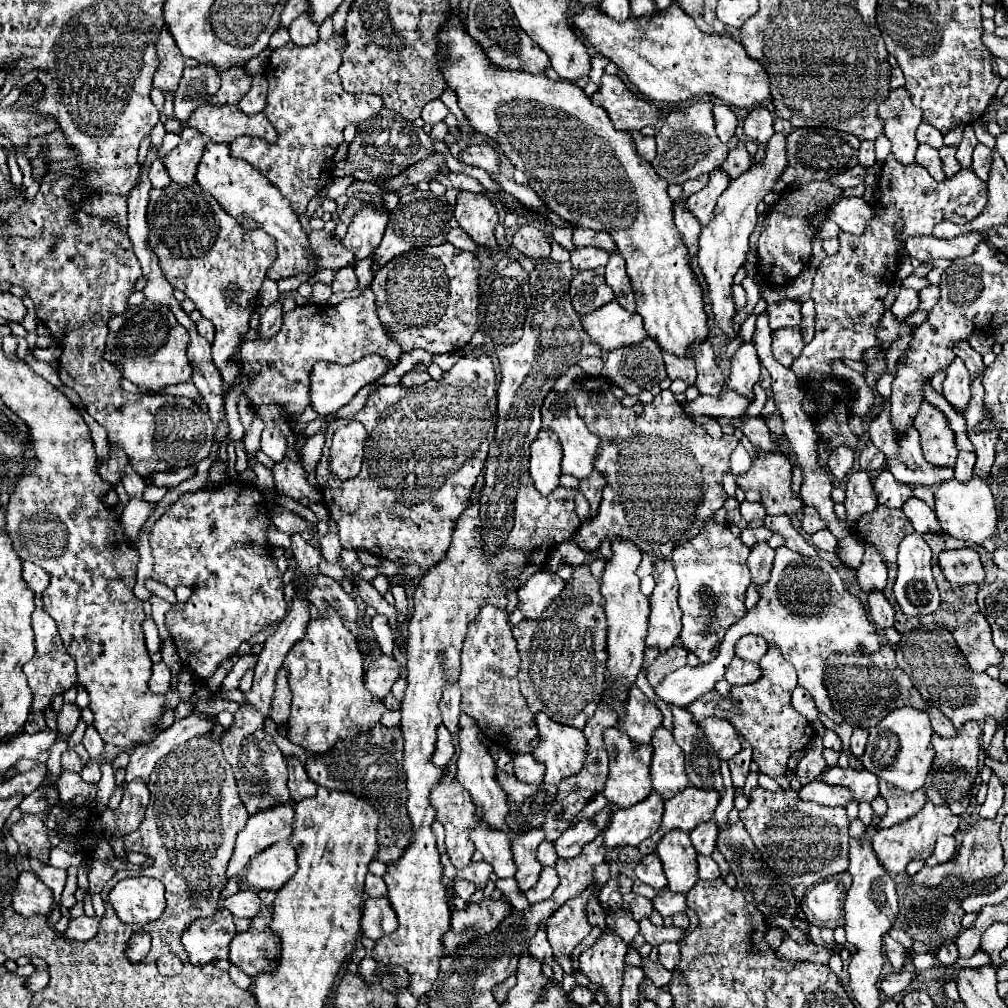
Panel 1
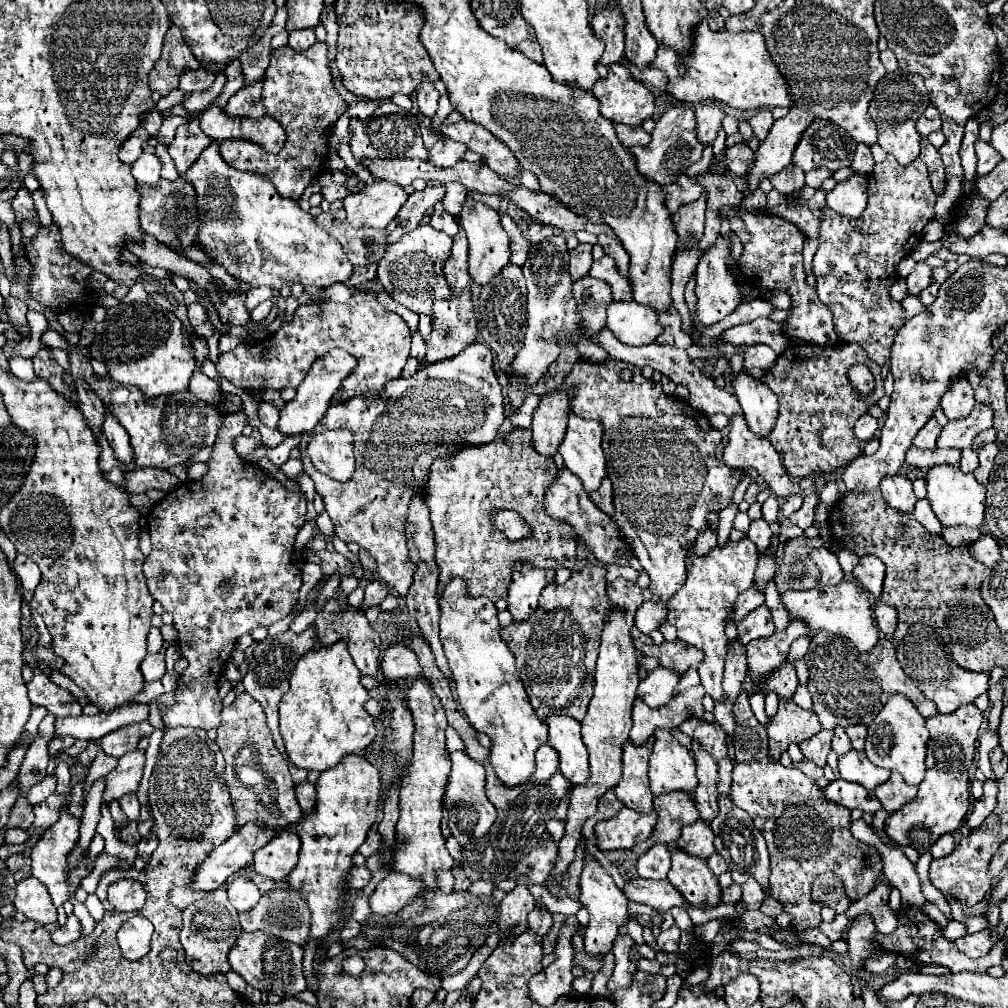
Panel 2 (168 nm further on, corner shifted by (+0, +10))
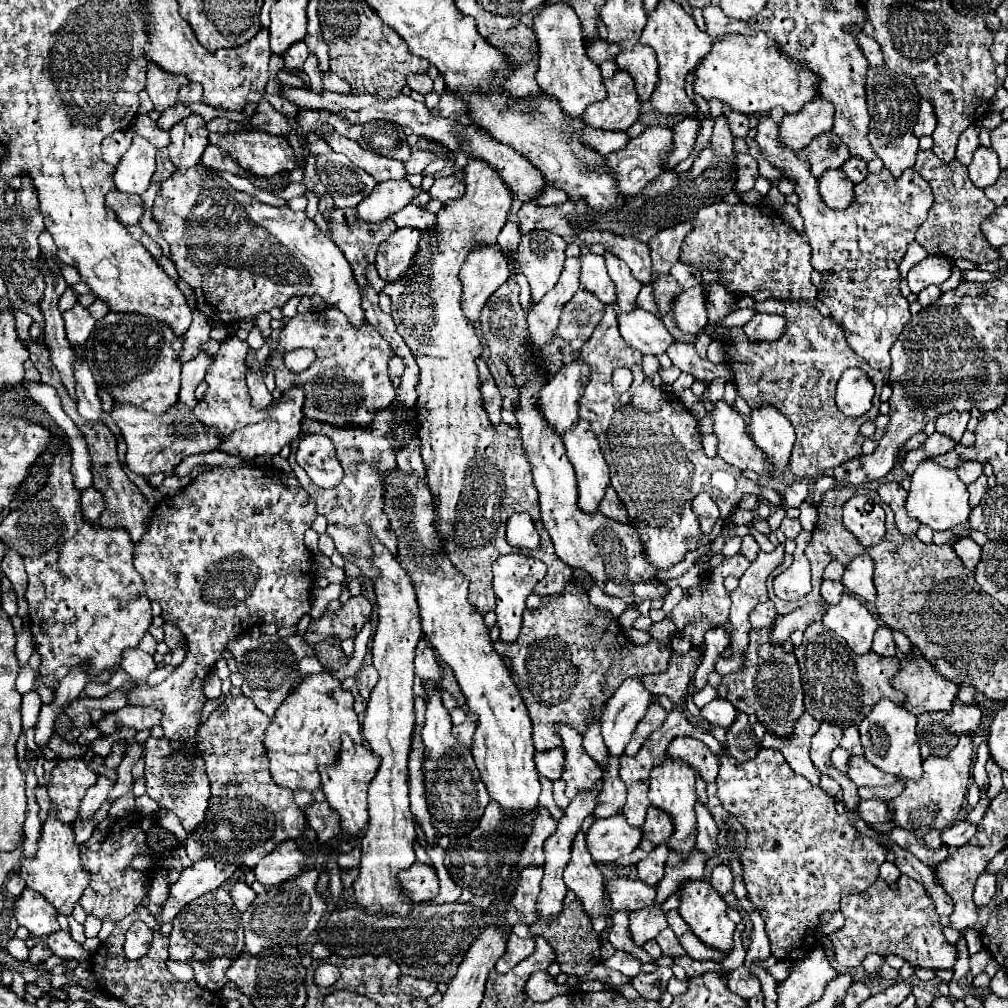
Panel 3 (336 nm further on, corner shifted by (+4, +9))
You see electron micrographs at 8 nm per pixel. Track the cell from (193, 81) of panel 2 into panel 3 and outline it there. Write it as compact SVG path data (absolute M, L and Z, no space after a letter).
M190 82L190 84L182 86L180 92L178 92L178 100L182 104L186 104L186 106L190 106L194 102L202 102L202 88L200 88L200 84L192 84Z

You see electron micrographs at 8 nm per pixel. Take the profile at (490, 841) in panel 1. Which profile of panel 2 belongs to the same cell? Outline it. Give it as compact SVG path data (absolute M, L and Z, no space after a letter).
M454 751L448 757L452 761L452 771L444 795L444 803L448 809L448 827L458 843L466 847L468 843L476 843L476 839L484 837L490 831L492 823L496 821L496 807L488 801L484 791L484 767L470 759L464 751Z

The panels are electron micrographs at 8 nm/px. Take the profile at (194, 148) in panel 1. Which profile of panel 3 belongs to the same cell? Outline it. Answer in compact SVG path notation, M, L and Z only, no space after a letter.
M190 114L170 130L170 160L178 168L192 168L200 164L200 156L208 146L208 130L202 116Z

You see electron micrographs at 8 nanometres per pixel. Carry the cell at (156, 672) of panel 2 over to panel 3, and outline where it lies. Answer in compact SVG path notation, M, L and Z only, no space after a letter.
M128 648L128 650L124 650L120 668L126 674L130 674L130 678L134 682L144 682L148 678L148 674L156 668L156 662L150 654L142 652L140 648Z

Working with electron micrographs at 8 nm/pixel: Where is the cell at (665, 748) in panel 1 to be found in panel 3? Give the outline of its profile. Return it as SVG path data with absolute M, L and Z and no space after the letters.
M666 758L662 766L656 766L650 772L648 798L654 808L668 812L668 816L672 818L672 824L674 824L674 832L668 838L666 846L682 856L688 856L688 852L692 852L696 846L696 812L694 812L696 788L694 788L694 782L696 782L696 774L686 764L680 764L680 760Z

